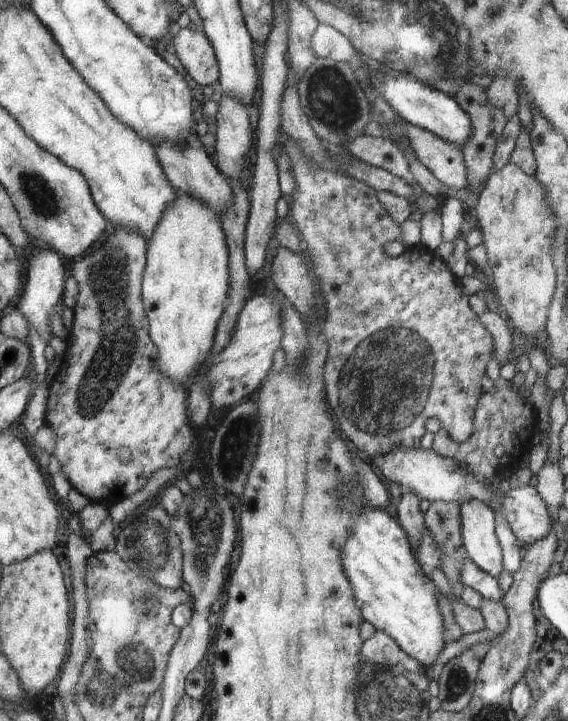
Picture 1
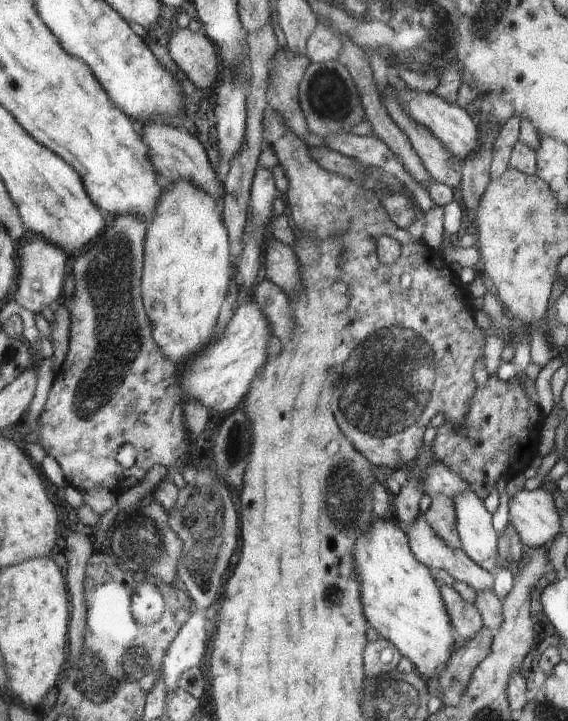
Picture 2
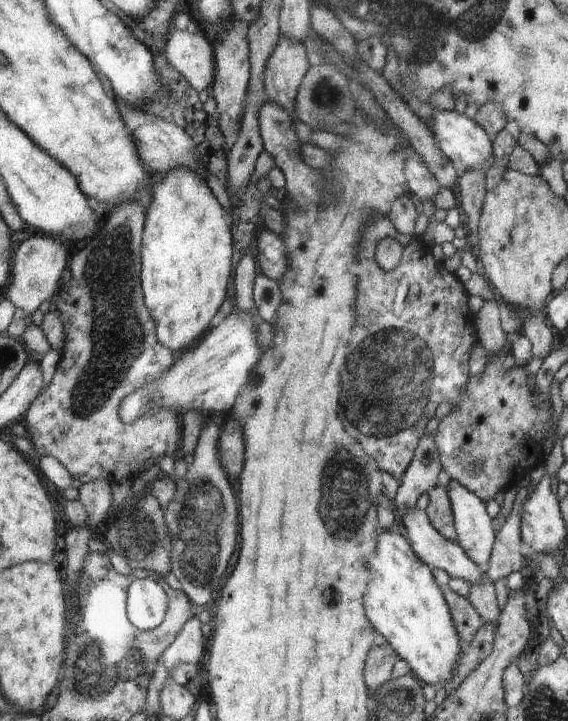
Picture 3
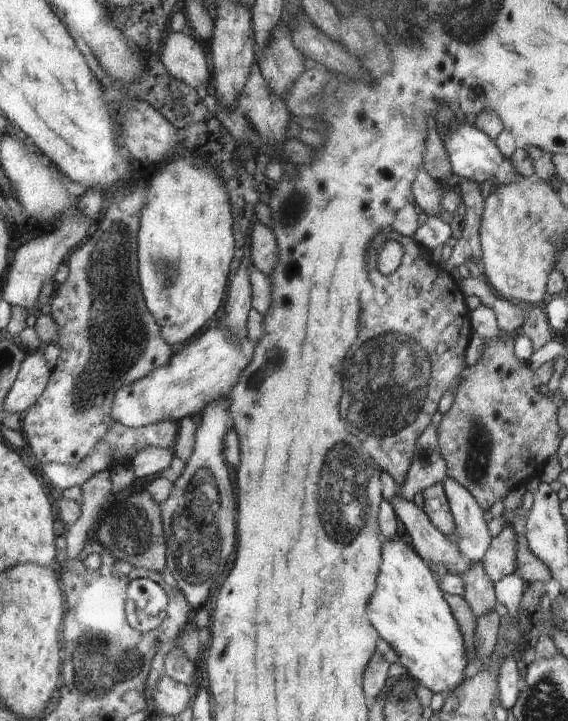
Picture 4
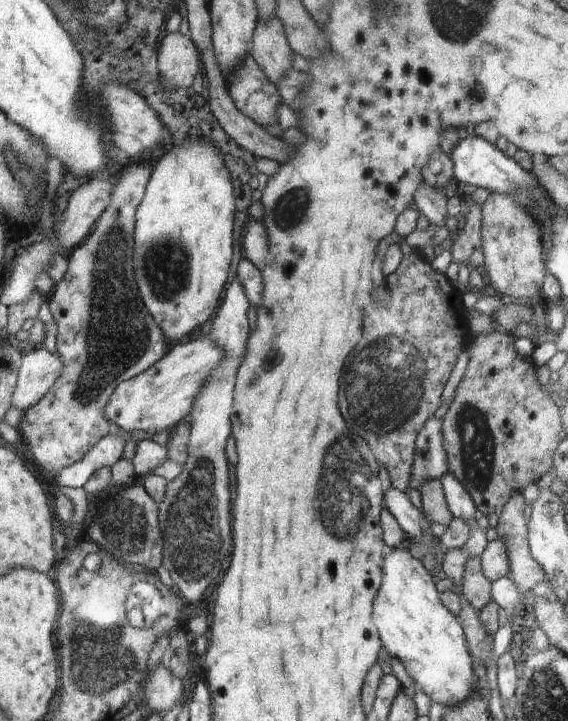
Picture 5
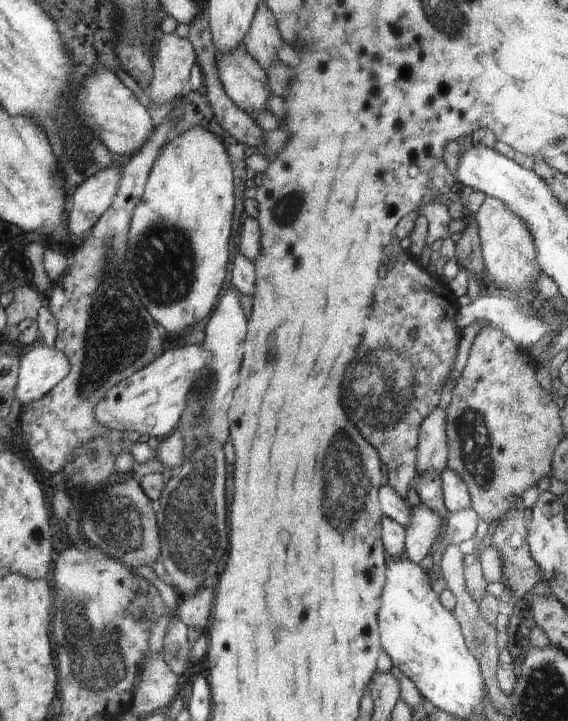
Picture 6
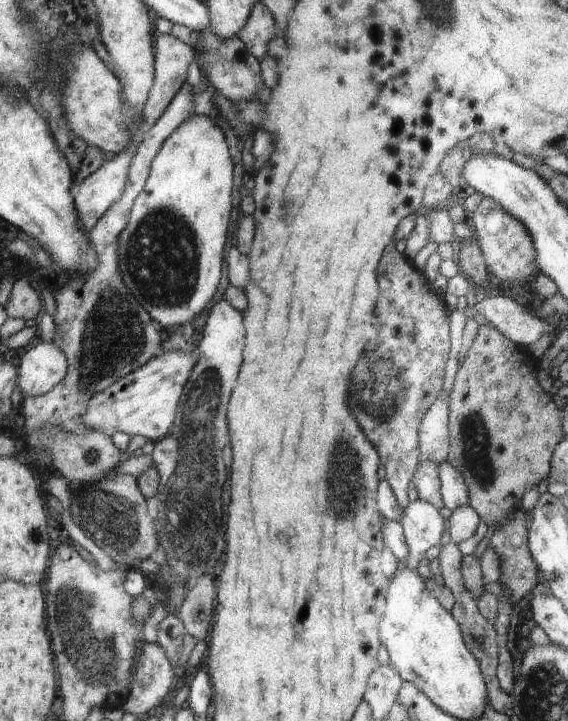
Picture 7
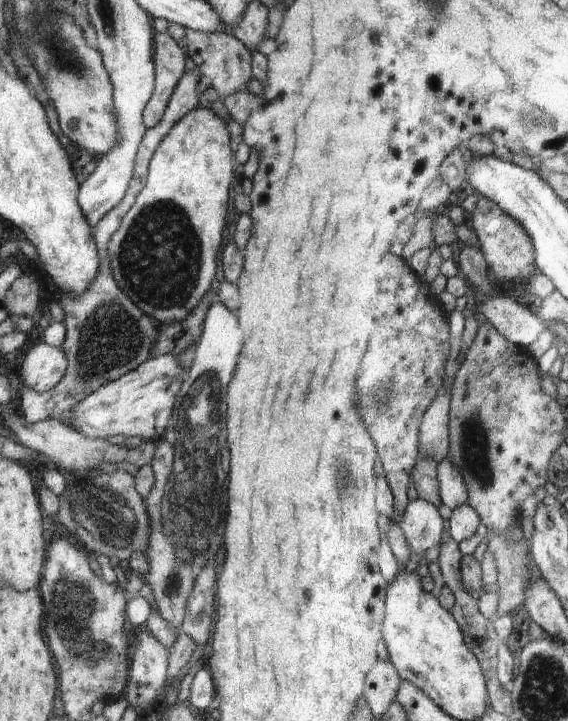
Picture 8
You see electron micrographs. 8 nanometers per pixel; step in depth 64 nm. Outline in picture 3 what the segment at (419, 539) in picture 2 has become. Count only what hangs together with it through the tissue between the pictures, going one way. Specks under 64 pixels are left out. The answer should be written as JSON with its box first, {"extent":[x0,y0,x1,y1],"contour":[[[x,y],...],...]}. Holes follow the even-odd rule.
{"extent":[402,506,485,584],"contour":[[[414,506],[412,510],[408,510],[406,514],[402,515],[403,524],[406,527],[412,550],[423,562],[428,563],[428,566],[432,568],[440,568],[444,570],[451,578],[462,578],[469,584],[478,584],[480,578],[484,576],[485,572],[482,572],[475,562],[472,562],[466,553],[460,548],[460,545],[456,541],[444,538],[428,520],[427,514],[424,510]]]}

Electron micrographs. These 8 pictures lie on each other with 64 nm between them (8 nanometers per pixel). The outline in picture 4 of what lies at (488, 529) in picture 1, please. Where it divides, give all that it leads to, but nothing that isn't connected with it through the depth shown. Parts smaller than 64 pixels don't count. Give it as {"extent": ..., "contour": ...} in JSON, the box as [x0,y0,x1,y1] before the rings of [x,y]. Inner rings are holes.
{"extent":[442,476,493,563],"contour":[[[447,476],[442,483],[454,515],[455,528],[460,532],[458,548],[470,563],[482,563],[493,538],[484,510],[478,506],[474,496],[453,478]]]}

